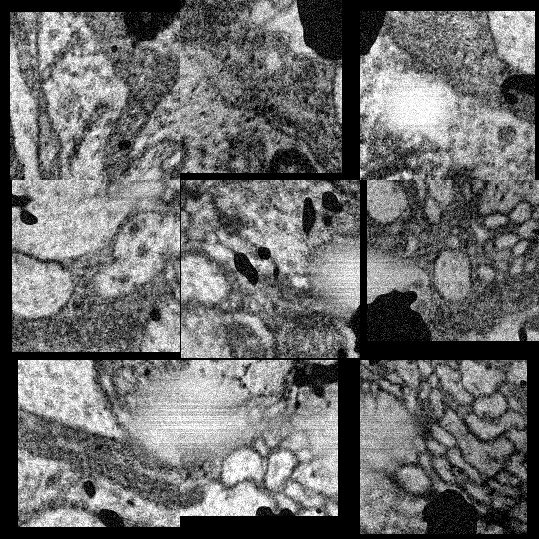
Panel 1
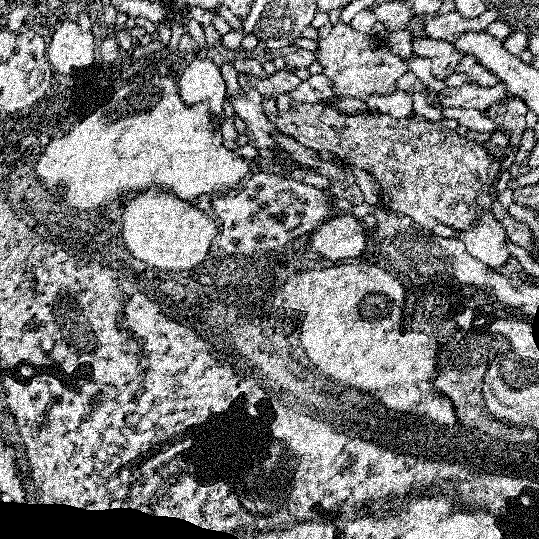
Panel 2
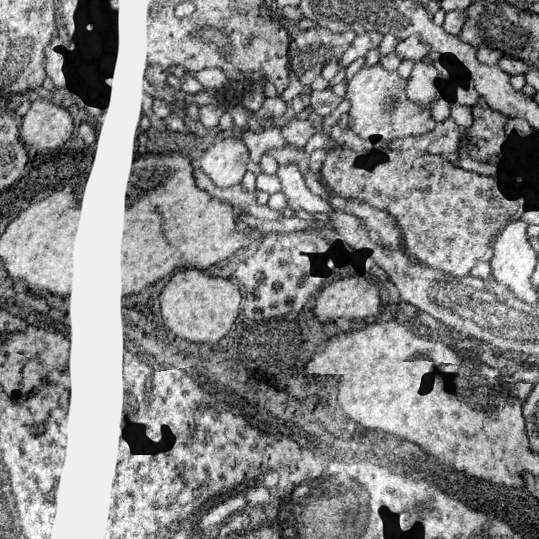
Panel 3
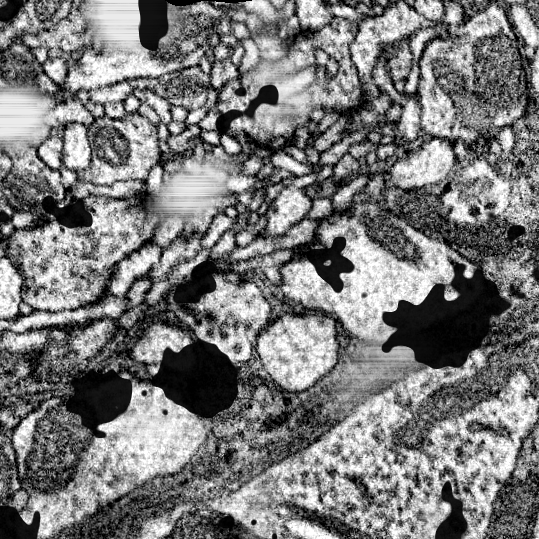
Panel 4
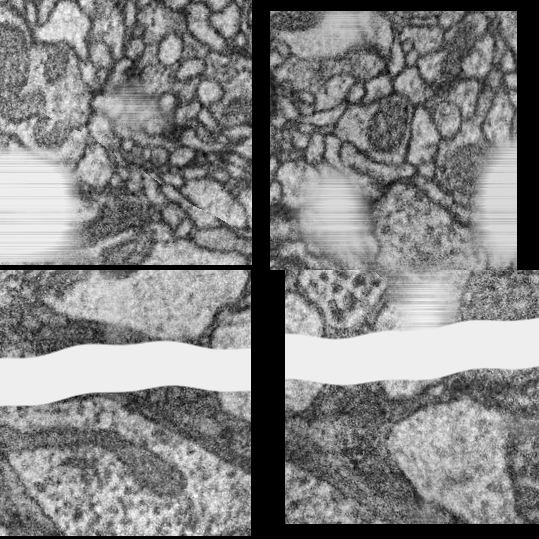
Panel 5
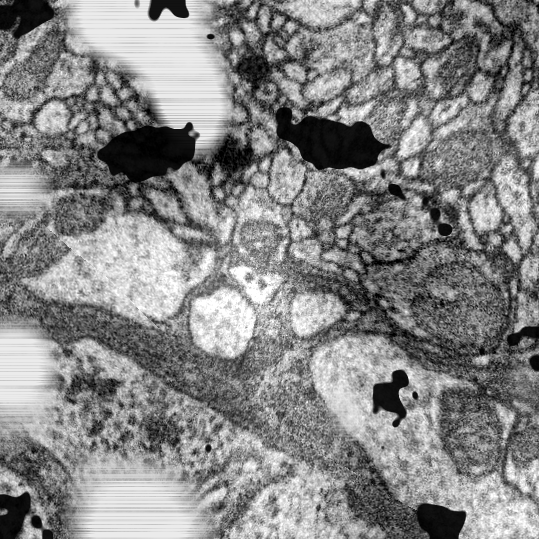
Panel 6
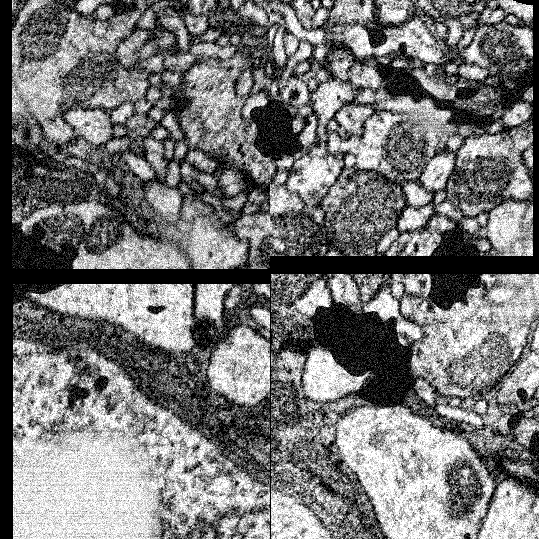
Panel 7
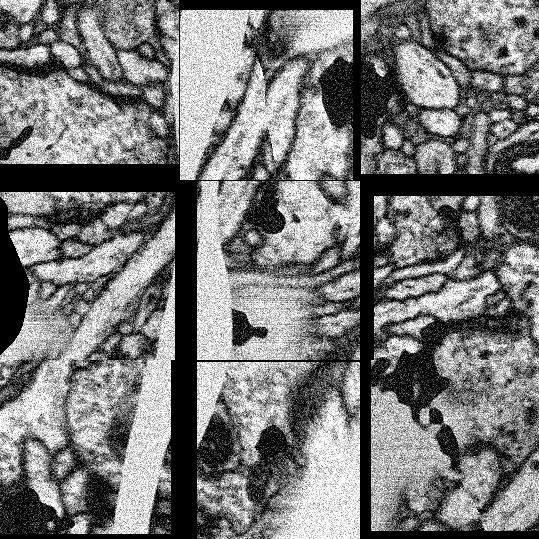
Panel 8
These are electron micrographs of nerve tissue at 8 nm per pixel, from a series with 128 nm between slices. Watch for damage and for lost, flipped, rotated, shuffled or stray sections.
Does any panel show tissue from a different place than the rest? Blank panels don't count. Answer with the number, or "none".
8

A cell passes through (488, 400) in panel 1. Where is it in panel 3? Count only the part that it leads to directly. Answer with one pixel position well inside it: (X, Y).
(489, 56)

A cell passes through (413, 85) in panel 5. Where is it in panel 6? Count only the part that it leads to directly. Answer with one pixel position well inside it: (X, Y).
(408, 76)

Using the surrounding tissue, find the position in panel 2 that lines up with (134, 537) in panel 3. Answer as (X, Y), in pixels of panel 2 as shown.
(73, 466)

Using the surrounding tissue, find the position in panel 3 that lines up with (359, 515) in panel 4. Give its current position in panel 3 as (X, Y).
(186, 483)

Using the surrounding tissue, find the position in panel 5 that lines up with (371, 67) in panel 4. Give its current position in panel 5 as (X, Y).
(128, 47)

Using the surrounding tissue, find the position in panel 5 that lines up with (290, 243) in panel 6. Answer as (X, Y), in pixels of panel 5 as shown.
(305, 258)

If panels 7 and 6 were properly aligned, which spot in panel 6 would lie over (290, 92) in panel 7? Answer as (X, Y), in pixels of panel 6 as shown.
(265, 96)

